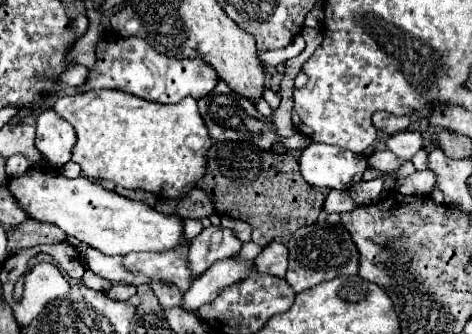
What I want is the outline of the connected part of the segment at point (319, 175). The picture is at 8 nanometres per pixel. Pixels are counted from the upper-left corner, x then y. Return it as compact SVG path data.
M310 140L300 152L300 174L310 186L348 190L362 180L364 156Z

